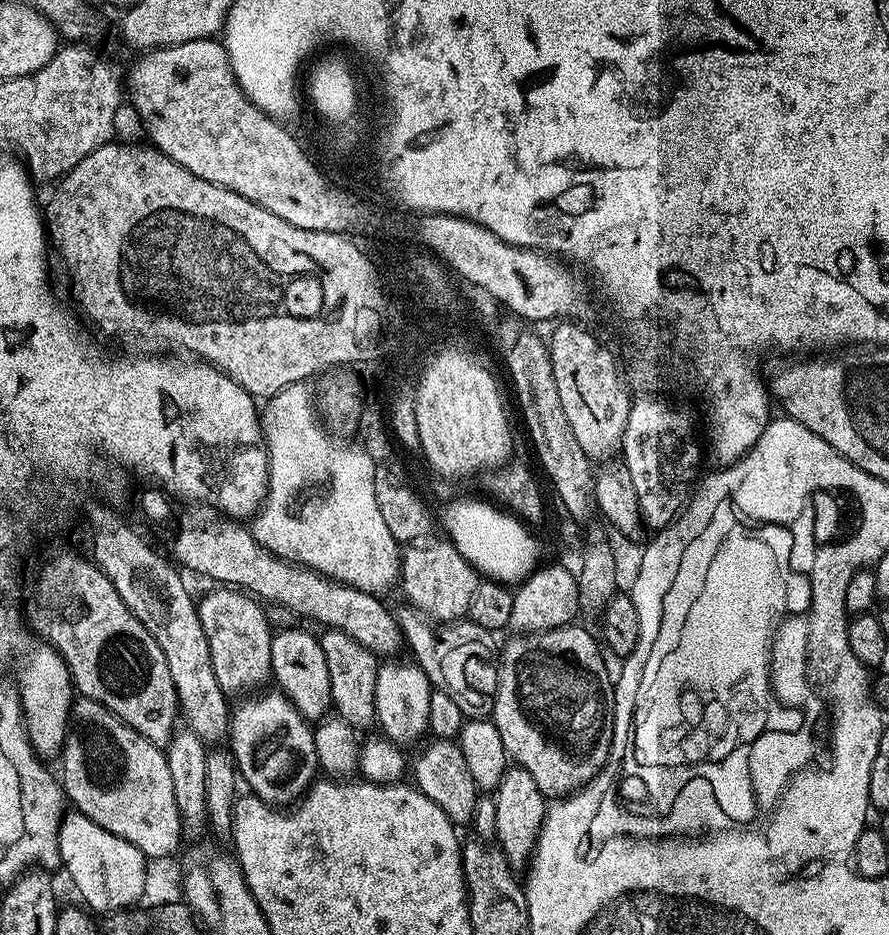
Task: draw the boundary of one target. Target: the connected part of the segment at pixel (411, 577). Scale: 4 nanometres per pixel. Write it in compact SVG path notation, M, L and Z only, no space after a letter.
M451 542L432 543L403 549L398 584L401 589L404 587L404 596L408 599L405 601L425 617L436 622L455 622L468 611L478 573Z

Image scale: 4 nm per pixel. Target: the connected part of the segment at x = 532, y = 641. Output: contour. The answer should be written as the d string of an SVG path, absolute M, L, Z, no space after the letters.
M573 622L561 628L513 635L513 640L505 648L503 645L498 660L500 682L496 686L490 719L498 734L502 734L502 746L508 751L509 761L525 768L546 798L564 798L579 792L590 782L590 778L598 774L598 770L604 768L606 754L612 748L614 680L608 677L608 668L604 665L605 653L597 637L592 637L578 625Z

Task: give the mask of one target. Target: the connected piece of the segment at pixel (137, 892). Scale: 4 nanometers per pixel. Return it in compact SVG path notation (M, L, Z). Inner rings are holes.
M74 810L61 819L59 854L61 865L91 911L122 910L144 896L147 856L136 845L106 831L84 813Z

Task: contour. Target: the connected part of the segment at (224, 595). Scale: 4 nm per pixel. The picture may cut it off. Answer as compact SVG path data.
M216 586L213 589L213 592L199 597L200 621L210 646L214 678L218 678L218 686L222 686L225 696L235 698L239 692L248 692L271 677L270 646L274 632L268 629L268 616L257 597L235 586Z

